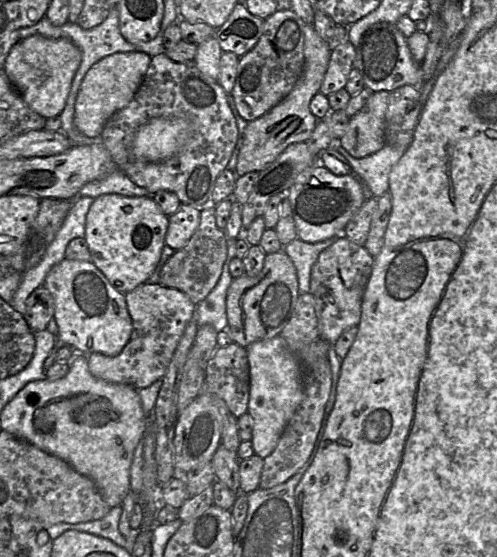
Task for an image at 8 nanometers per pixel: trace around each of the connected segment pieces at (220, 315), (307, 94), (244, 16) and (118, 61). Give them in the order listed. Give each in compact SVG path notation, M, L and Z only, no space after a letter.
M226 239L226 241L227 256L223 264L221 276L208 296L195 307L195 320L198 327L210 325L217 333L224 331L228 324L226 295L233 280L229 273L229 264L235 257L237 239Z
M314 24L304 25L304 66L302 74L292 91L268 113L248 123L242 137L235 174L237 177L248 172L260 172L273 163L285 149L296 143L306 143L318 120L310 113L312 98L320 91L330 61L328 43L315 30Z
M237 2L225 23L216 29L215 38L223 52L242 57L258 42L263 20L252 15L244 3Z
M117 52L93 64L77 93L73 120L75 128L88 138L99 138L108 119L133 99L150 61L151 56L143 52Z

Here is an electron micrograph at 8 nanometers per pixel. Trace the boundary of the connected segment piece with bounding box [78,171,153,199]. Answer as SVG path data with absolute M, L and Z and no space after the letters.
M120 171L112 172L106 177L86 183L80 190L78 197L97 198L104 194L118 194L127 197L150 197L153 194L147 189L134 184Z

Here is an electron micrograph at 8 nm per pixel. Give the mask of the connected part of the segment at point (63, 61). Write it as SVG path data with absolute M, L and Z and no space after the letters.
M32 35L12 46L4 63L4 72L27 106L48 119L59 116L64 109L80 62L81 51L69 39Z

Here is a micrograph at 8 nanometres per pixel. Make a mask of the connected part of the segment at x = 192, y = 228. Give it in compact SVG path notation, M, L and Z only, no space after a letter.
M186 204L168 216L165 244L174 251L183 248L196 231L200 222L200 210Z

